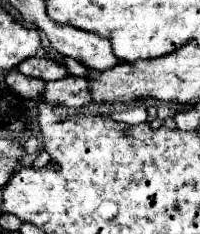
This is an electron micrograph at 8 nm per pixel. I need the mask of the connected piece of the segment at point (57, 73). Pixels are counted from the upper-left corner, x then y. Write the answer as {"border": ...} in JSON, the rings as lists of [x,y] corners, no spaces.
{"border":[[[30,57],[26,61],[22,61],[18,65],[18,71],[26,77],[34,77],[40,81],[56,81],[66,77],[66,67],[54,63],[52,59],[38,59],[38,57]]]}

